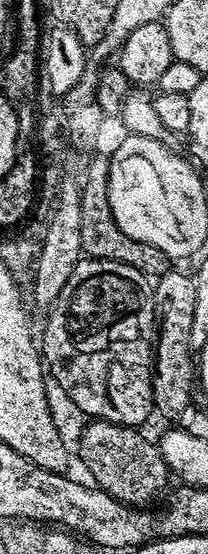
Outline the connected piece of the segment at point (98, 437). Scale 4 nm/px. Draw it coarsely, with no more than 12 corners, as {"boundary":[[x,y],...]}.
{"boundary":[[88,421],[78,459],[94,485],[146,507],[170,471],[132,425]]}

